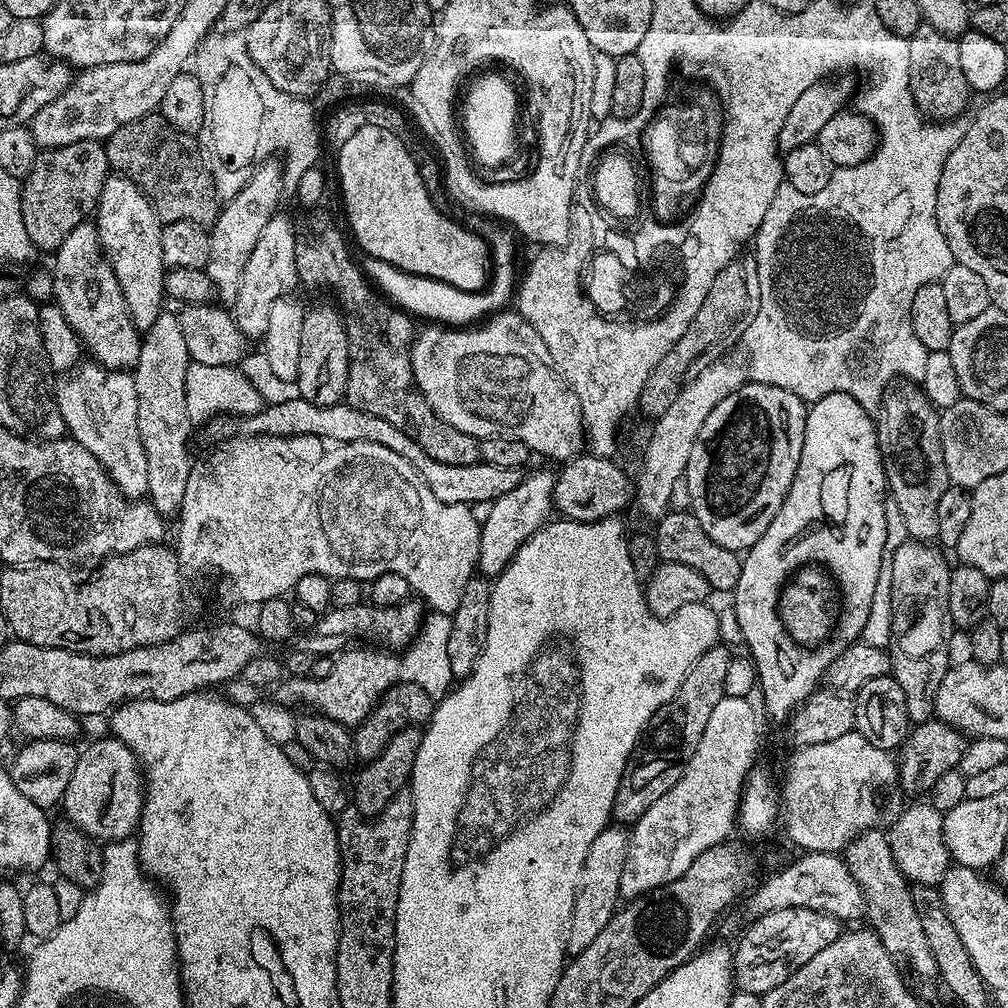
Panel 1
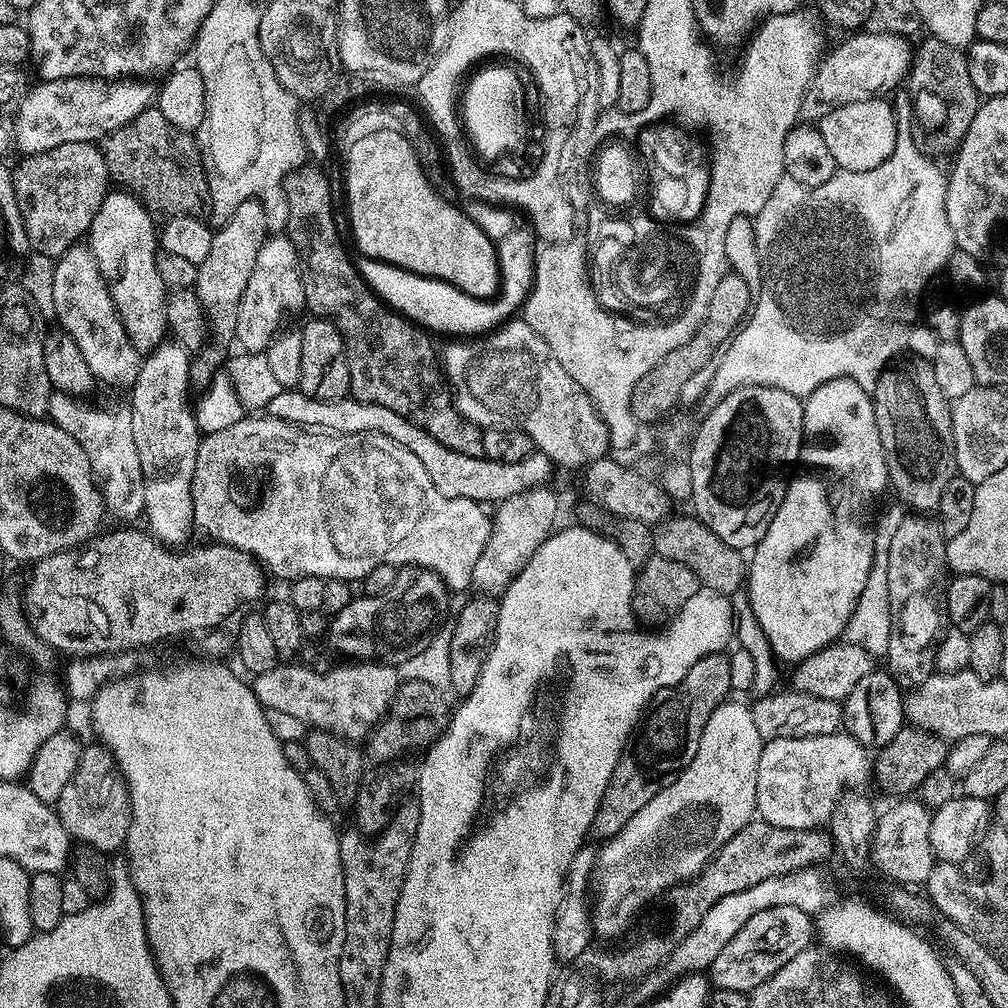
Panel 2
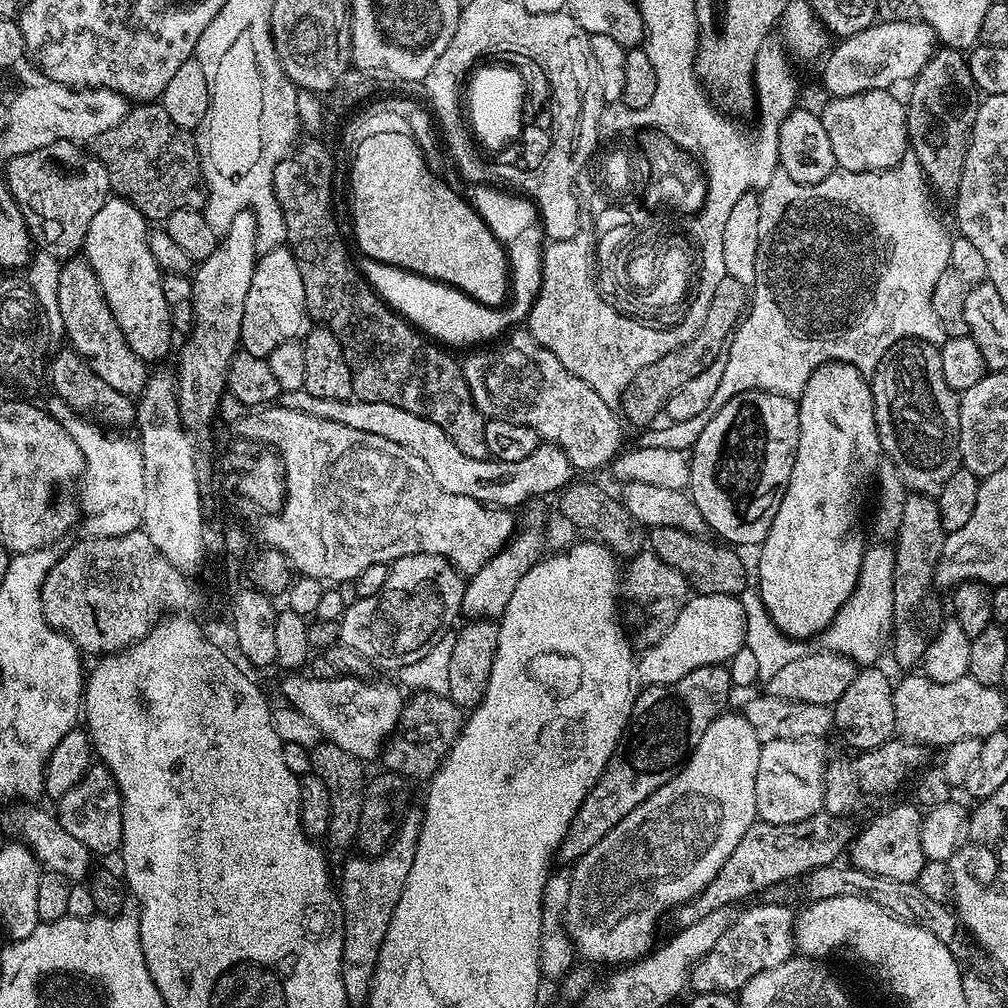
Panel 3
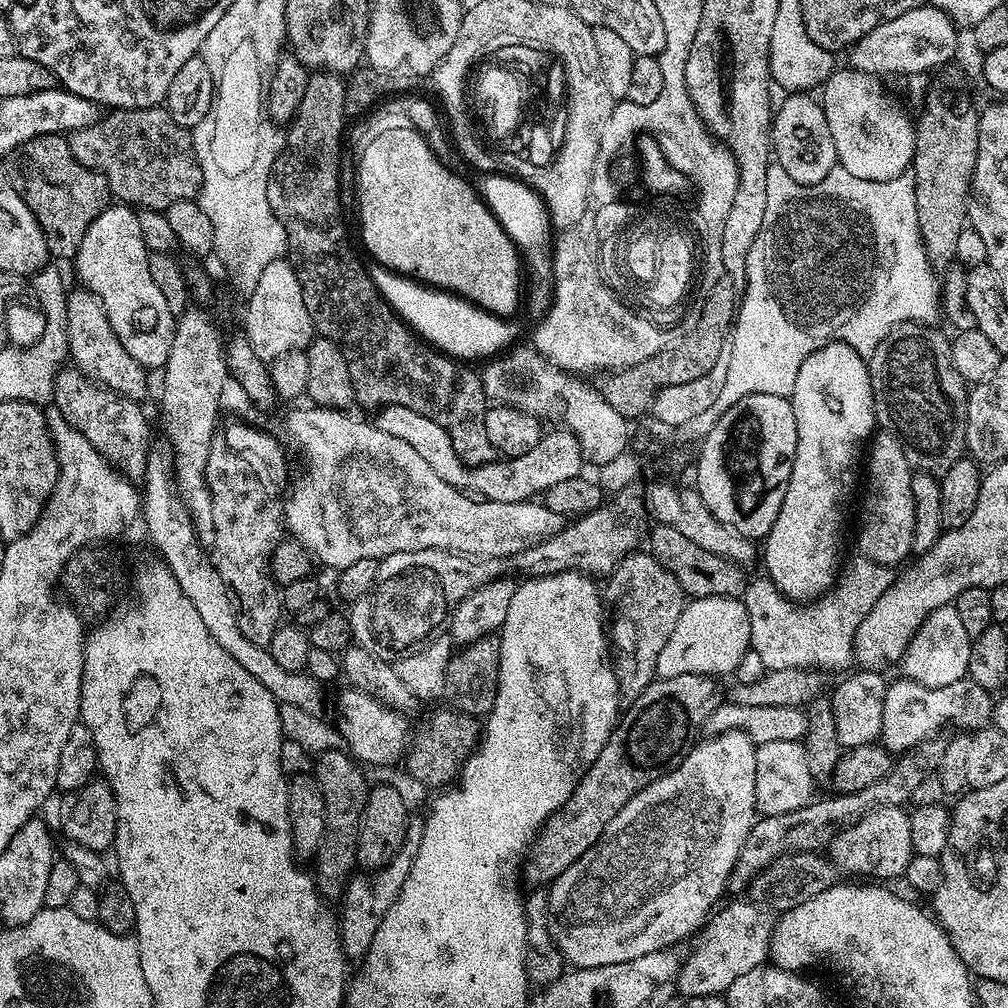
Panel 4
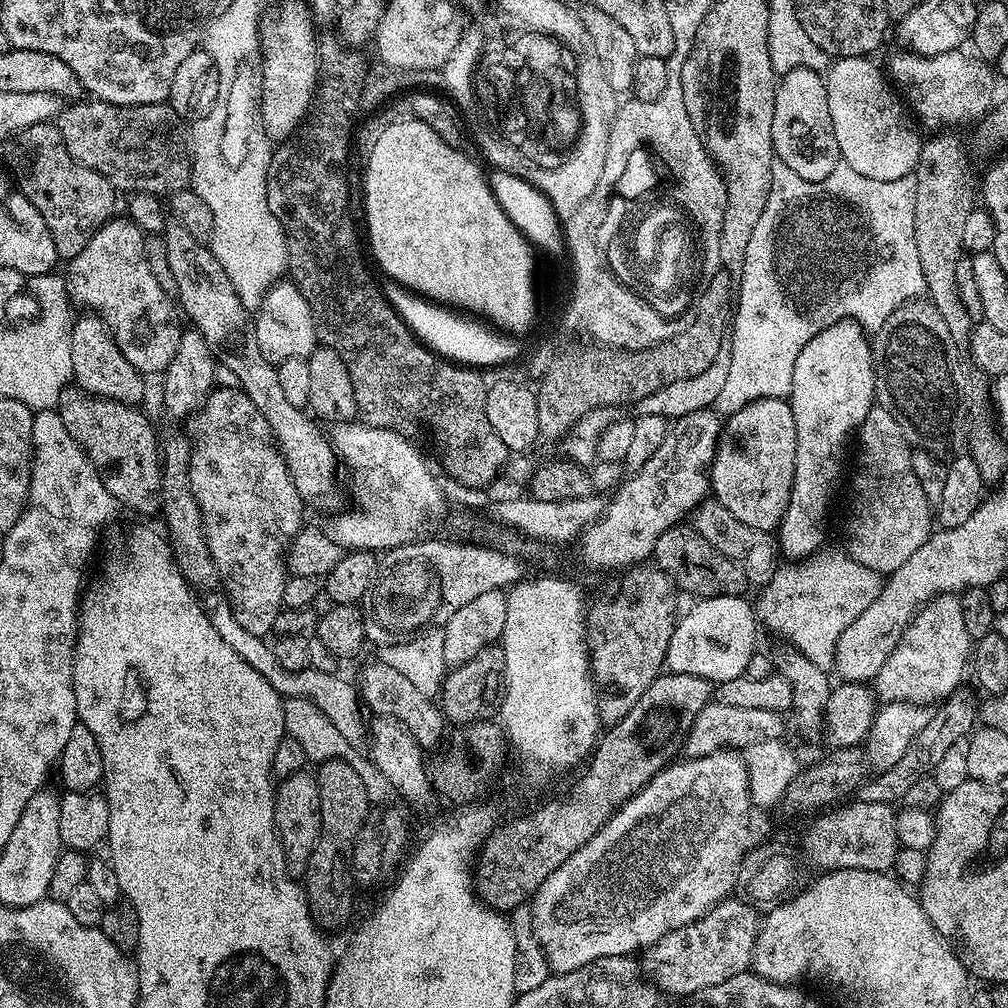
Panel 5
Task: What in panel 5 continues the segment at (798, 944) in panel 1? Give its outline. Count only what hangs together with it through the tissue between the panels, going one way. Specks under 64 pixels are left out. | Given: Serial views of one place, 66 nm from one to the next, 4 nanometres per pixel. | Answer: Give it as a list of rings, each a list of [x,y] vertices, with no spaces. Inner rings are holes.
[[[739,898],[719,900],[701,920],[690,922],[643,949],[642,967],[647,979],[661,993],[672,996],[692,996],[695,992],[707,993],[708,989],[734,978],[734,974],[749,971],[756,945],[756,931],[761,917],[757,909]]]

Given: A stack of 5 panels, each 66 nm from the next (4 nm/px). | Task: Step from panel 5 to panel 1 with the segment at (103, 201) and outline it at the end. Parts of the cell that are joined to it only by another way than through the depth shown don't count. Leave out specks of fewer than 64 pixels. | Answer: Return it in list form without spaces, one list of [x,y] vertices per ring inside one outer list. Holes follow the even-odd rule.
[[[99,140],[74,142],[70,146],[41,151],[20,190],[22,219],[33,246],[41,253],[55,253],[66,234],[95,213],[108,175],[106,150]]]

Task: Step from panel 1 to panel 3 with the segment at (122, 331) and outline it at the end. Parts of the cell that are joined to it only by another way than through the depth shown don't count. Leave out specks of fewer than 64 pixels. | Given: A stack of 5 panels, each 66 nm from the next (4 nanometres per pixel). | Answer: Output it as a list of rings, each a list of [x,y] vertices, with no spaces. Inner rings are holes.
[[[77,254],[61,263],[58,274],[58,314],[59,327],[68,335],[67,343],[88,362],[90,370],[107,382],[118,394],[139,397],[150,375],[149,365],[134,350],[122,334],[114,314],[102,294],[102,286],[83,255]]]

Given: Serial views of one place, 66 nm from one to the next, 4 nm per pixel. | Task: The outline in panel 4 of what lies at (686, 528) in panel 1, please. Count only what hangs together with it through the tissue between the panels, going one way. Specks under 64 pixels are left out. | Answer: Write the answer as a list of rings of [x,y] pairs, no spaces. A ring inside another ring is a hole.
[[[656,524],[653,532],[646,536],[646,548],[651,552],[652,557],[658,561],[674,578],[678,578],[678,586],[682,586],[685,597],[688,598],[710,598],[711,596],[731,596],[740,598],[744,595],[746,577],[745,569],[739,564],[730,562],[718,554],[710,554],[710,550],[702,550],[690,542],[683,534],[678,534],[674,526]]]

